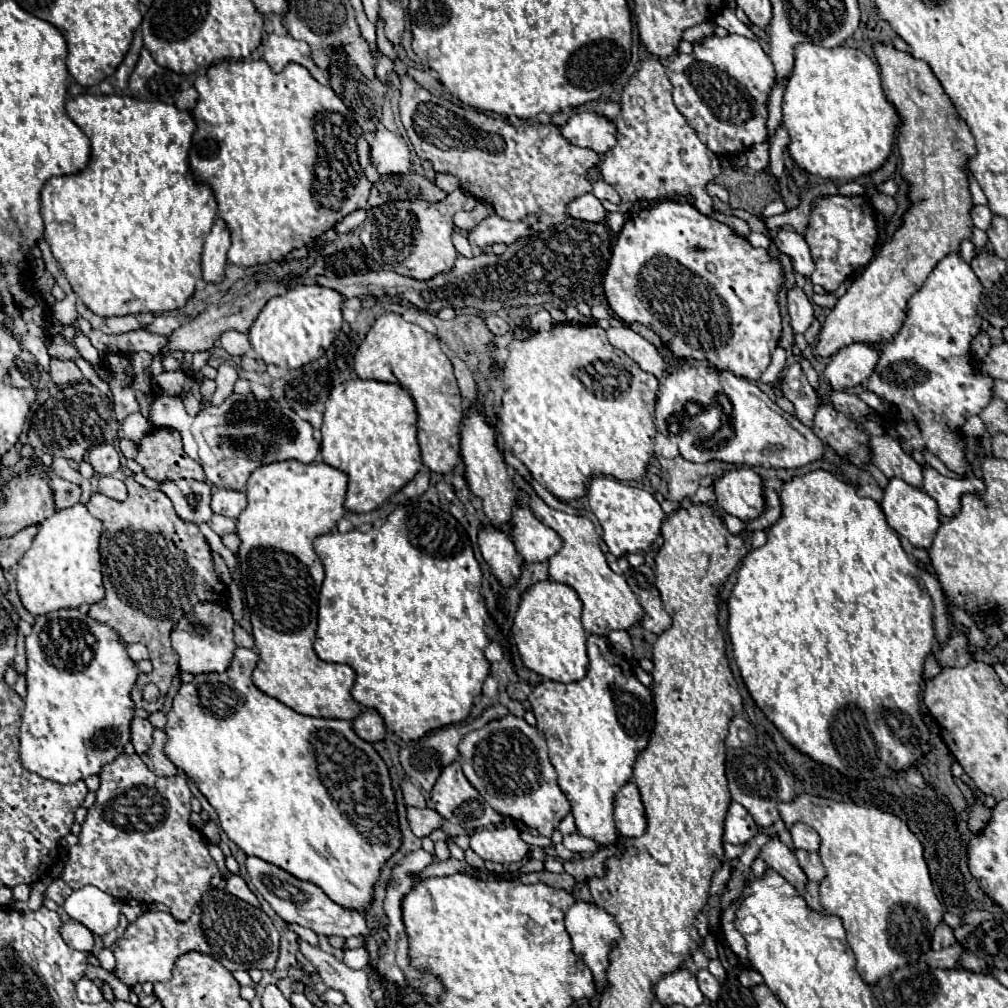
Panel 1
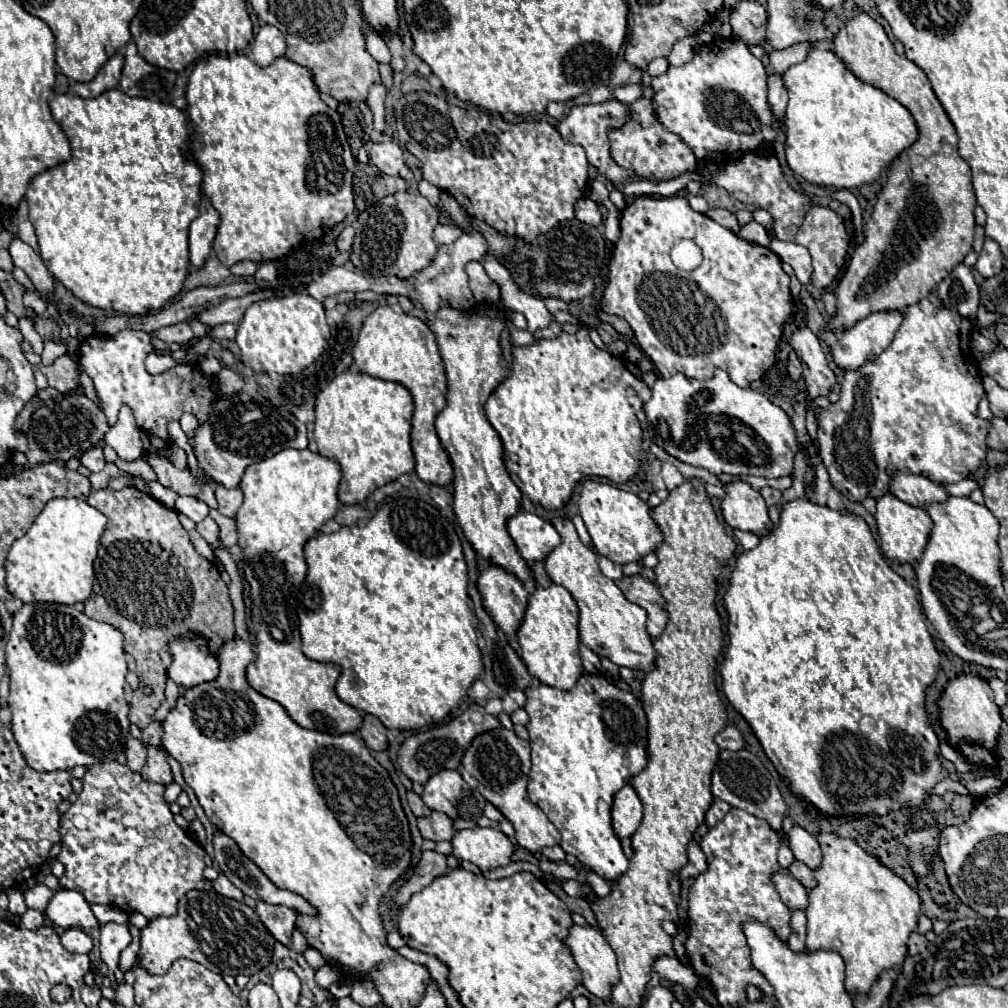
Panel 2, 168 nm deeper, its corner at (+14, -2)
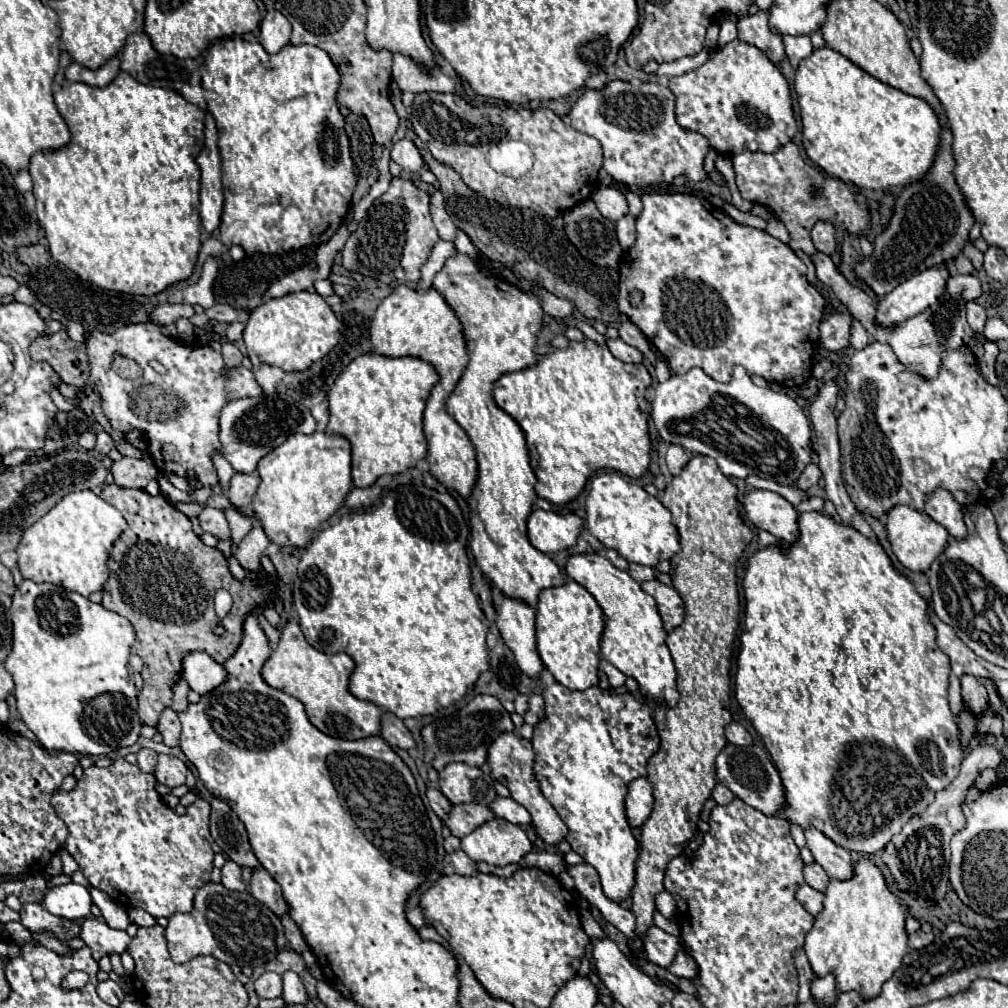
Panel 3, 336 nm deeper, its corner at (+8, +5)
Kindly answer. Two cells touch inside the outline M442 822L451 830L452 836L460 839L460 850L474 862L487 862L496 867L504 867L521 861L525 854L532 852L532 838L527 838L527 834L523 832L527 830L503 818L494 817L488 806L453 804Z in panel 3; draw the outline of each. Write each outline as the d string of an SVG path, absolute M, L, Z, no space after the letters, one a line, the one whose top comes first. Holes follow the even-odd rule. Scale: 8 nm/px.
M461 803L451 805L442 822L451 830L452 836L463 839L467 834L471 834L477 826L491 821L493 817L494 814L488 806Z
M493 817L460 839L460 850L474 862L487 862L496 867L515 864L532 852L532 838L527 838L523 831L527 830L503 818Z

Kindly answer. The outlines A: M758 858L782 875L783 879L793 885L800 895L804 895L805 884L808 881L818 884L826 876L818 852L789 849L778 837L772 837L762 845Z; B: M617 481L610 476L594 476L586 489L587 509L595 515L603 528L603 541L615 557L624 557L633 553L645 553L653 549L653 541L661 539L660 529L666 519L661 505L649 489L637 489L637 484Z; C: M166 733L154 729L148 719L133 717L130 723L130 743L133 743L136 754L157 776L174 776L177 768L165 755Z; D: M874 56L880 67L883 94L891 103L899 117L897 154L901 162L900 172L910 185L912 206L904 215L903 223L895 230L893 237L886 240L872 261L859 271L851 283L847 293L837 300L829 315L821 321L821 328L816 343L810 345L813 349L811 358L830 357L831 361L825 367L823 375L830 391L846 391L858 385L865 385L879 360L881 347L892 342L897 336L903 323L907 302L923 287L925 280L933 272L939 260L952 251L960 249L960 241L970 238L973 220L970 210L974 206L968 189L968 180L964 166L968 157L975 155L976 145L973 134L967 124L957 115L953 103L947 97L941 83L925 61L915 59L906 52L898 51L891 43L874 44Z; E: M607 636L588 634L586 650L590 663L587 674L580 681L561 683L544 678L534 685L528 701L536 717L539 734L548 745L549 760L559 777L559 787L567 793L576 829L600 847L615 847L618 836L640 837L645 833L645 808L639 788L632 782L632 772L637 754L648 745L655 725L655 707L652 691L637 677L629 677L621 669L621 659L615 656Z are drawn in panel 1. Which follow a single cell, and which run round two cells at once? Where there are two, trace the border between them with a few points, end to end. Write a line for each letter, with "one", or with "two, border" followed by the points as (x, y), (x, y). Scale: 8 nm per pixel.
A: two, border (794, 850), (794, 857), (808, 880)
B: one
C: two, border (154, 729), (151, 733), (150, 745), (139, 755)
D: two, border (880, 347), (869, 345), (865, 342), (853, 342), (839, 349), (830, 357)
E: two, border (631, 780), (625, 782), (613, 796), (613, 820), (618, 835)

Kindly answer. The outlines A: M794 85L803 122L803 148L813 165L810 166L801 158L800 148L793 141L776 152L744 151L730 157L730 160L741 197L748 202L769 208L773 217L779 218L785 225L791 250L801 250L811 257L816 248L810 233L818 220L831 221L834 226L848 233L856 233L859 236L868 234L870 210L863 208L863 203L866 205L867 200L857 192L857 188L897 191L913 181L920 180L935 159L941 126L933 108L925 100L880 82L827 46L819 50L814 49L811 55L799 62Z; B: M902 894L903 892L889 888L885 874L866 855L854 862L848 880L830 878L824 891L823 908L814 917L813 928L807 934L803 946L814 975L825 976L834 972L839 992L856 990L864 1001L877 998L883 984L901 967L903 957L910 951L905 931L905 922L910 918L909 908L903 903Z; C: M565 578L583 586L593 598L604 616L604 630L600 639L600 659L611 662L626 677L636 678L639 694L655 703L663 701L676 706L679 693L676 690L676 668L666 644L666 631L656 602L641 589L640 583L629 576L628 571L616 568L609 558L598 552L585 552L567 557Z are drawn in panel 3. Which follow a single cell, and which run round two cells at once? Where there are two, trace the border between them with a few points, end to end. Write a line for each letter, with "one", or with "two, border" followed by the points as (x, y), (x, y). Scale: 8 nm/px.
A: two, border (813, 166), (835, 177), (856, 188)
B: one
C: one

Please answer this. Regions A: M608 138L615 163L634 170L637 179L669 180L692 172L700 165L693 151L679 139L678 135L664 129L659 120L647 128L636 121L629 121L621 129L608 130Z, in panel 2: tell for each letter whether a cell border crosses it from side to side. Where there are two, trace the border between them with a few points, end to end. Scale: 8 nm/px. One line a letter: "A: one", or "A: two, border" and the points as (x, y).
A: one

